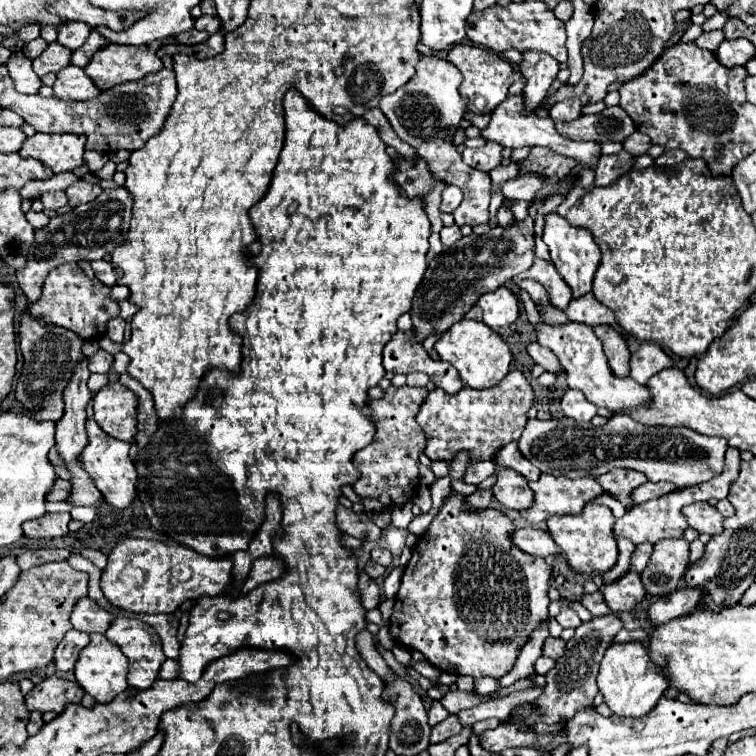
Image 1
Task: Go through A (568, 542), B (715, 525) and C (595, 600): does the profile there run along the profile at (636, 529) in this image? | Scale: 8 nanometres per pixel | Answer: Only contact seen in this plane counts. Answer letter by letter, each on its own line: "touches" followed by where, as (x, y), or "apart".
A: touches (612, 529)
B: touches (690, 504)
C: apart

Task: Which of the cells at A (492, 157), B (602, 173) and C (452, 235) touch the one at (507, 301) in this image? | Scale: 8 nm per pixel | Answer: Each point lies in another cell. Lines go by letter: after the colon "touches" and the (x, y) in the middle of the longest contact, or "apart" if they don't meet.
A: apart
B: apart
C: apart

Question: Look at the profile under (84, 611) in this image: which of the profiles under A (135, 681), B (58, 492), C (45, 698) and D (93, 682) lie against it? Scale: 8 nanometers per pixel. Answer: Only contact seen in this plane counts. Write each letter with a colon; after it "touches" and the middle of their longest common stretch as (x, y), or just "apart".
A: touches (110, 624)
B: apart
C: apart
D: touches (96, 633)

